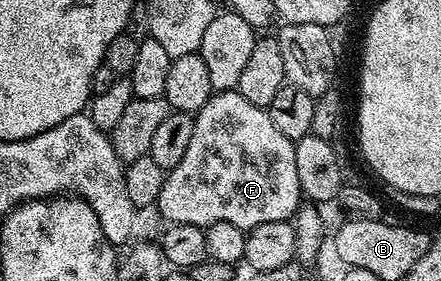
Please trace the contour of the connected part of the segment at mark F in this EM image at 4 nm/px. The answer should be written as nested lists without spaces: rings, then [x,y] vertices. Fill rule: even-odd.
[[[227,89],[221,93],[213,92],[212,98],[194,114],[194,136],[190,138],[190,143],[186,147],[186,155],[182,155],[182,163],[178,163],[178,167],[167,170],[162,183],[162,191],[158,195],[154,209],[155,212],[158,211],[165,217],[165,222],[174,225],[190,223],[207,227],[214,223],[234,223],[234,227],[247,231],[262,223],[278,223],[289,220],[296,216],[296,210],[301,208],[301,205],[302,194],[298,183],[298,166],[294,163],[294,142],[286,135],[282,135],[282,131],[278,131],[278,127],[274,127],[274,119],[270,119],[267,109],[250,103],[250,99],[244,98],[235,89]]]

